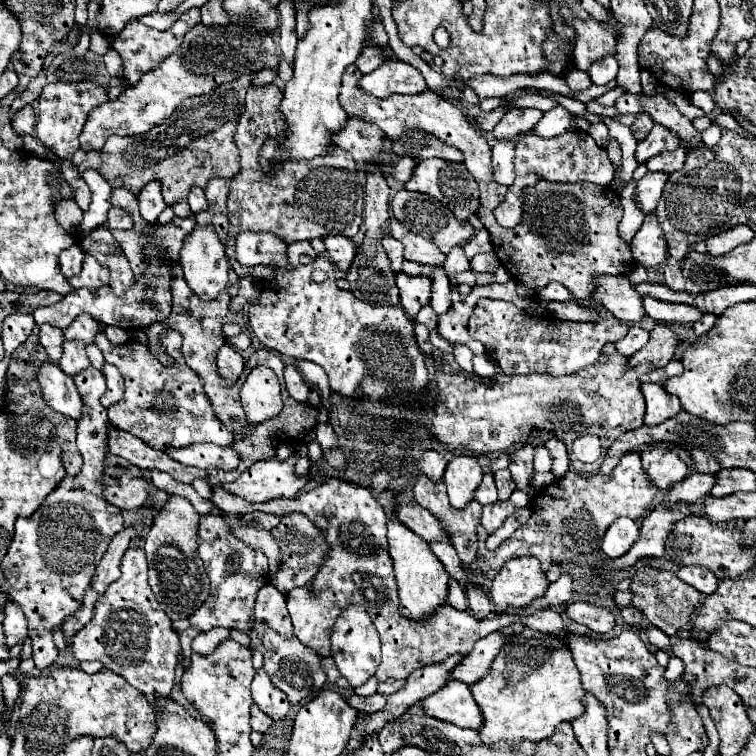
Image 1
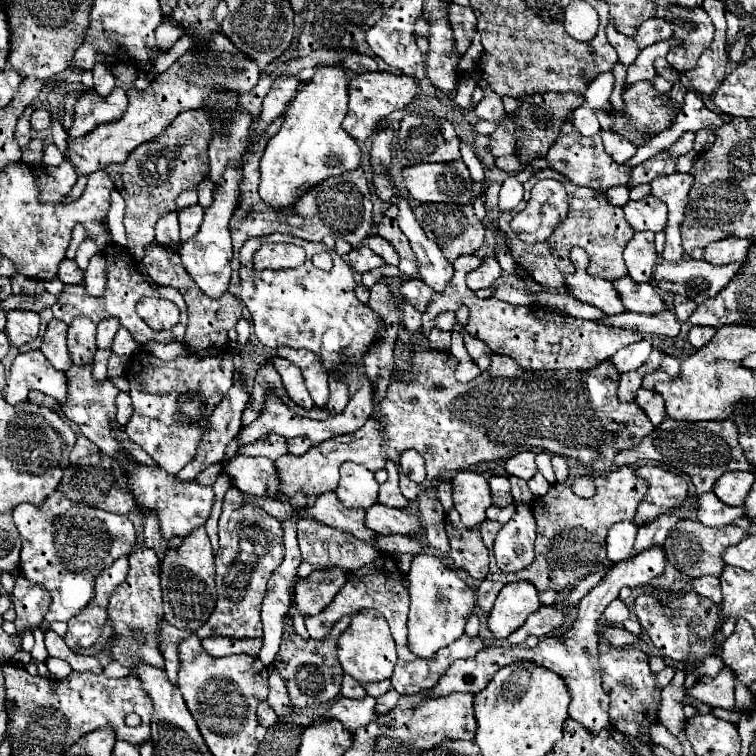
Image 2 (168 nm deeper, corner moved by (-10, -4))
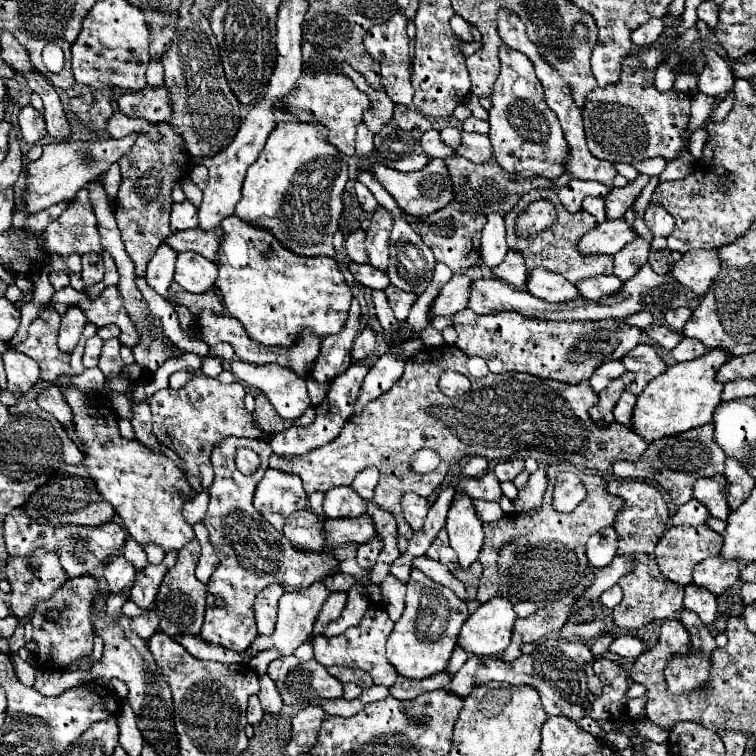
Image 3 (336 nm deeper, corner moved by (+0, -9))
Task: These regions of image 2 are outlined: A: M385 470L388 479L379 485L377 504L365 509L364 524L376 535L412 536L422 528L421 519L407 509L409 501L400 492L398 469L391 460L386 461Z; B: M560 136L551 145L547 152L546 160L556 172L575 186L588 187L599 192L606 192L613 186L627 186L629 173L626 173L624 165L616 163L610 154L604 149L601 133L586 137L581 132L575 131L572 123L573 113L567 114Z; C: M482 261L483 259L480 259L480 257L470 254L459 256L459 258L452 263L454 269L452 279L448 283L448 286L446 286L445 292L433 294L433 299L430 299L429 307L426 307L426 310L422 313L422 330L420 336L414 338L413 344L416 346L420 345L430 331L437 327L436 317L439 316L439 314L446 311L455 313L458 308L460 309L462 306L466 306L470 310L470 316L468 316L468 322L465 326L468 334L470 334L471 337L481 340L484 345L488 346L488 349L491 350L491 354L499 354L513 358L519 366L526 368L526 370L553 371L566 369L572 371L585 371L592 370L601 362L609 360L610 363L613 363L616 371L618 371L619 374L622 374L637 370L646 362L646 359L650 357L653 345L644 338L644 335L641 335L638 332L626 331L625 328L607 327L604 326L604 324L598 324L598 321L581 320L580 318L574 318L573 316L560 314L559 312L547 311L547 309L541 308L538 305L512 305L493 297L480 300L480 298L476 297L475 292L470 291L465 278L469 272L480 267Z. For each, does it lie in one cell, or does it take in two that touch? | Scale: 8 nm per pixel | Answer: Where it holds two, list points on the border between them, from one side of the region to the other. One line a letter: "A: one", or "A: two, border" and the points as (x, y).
A: two, border (377, 503), (392, 507), (406, 509)
B: one
C: two, border (644, 338), (620, 347), (609, 359)

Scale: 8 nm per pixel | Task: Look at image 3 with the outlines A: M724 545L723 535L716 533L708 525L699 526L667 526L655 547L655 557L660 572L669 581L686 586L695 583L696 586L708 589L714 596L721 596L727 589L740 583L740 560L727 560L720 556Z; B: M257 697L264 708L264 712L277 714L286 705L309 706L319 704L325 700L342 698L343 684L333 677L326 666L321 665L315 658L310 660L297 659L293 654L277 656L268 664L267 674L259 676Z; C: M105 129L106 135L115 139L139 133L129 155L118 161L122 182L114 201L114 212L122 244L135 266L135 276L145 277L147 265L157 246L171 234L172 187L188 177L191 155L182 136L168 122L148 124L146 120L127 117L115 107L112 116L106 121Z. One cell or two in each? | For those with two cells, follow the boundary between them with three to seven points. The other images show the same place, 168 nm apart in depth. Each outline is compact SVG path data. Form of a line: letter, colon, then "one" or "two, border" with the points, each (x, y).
A: two, border (719, 555), (709, 556), (702, 560), (692, 571), (693, 581)
B: two, border (267, 674), (279, 692), (283, 703)
C: two, border (156, 124), (157, 138), (154, 139), (146, 133), (139, 134)

